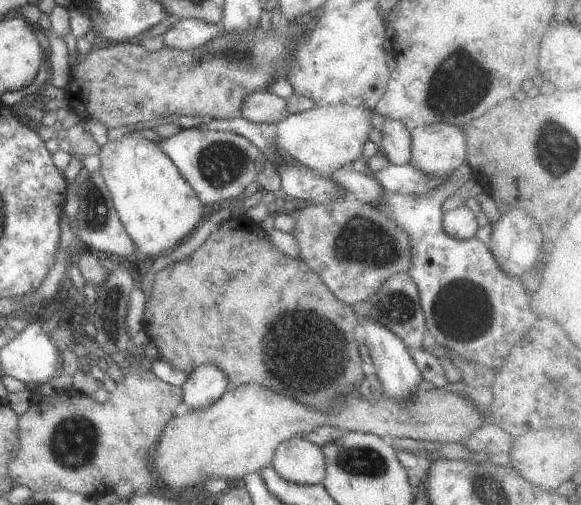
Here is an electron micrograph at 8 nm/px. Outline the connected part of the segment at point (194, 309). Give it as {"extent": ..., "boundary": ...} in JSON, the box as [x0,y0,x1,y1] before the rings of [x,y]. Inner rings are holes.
{"extent":[143,215,364,410],"boundary":[[[245,215],[228,218],[209,233],[204,242],[194,249],[192,255],[186,261],[169,264],[156,271],[152,291],[150,291],[148,297],[145,297],[143,330],[148,334],[149,340],[158,347],[158,359],[164,360],[173,368],[187,371],[190,374],[198,365],[212,363],[212,365],[216,365],[218,369],[224,371],[229,381],[229,387],[241,386],[244,383],[260,383],[266,388],[294,398],[311,408],[331,410],[337,408],[335,403],[338,400],[337,397],[340,394],[344,395],[346,392],[356,390],[359,384],[358,379],[362,381],[364,376],[362,369],[360,369],[362,360],[360,360],[360,355],[356,351],[358,345],[354,339],[354,327],[356,327],[358,319],[351,306],[341,302],[321,279],[322,276],[314,273],[302,260],[292,259],[280,252],[268,240],[265,231],[260,228],[260,223],[254,222]]]}

